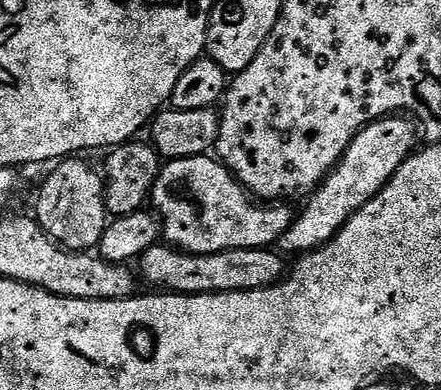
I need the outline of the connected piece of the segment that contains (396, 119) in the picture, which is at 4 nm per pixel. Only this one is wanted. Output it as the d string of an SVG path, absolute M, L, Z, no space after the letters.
M392 114L366 124L353 138L321 187L310 193L303 213L292 219L281 241L282 251L302 254L329 244L343 229L345 222L361 211L391 181L393 174L397 174L399 167L416 151L420 143L418 140L421 140L421 132L416 121L403 114Z

